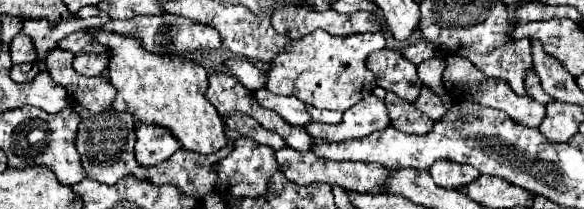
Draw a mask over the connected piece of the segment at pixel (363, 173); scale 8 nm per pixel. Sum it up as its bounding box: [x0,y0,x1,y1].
[275,148,389,192]

